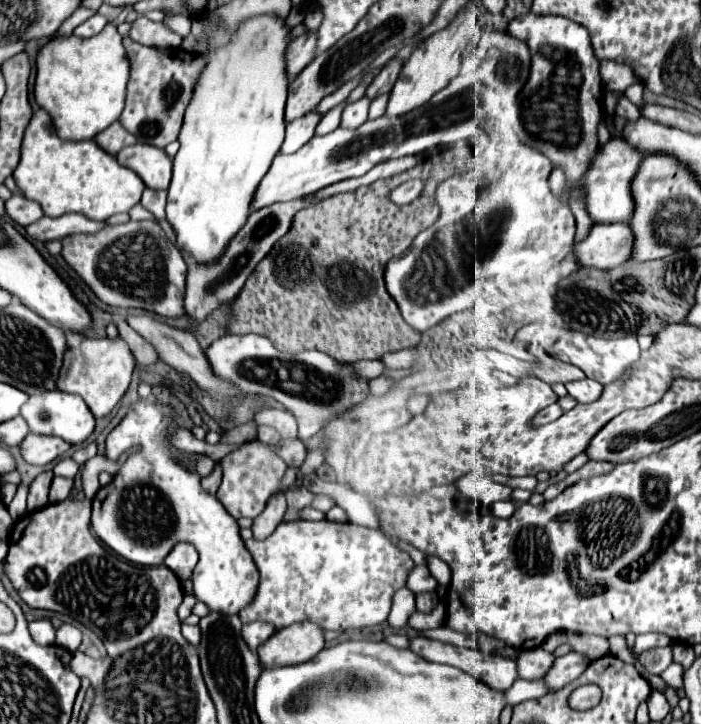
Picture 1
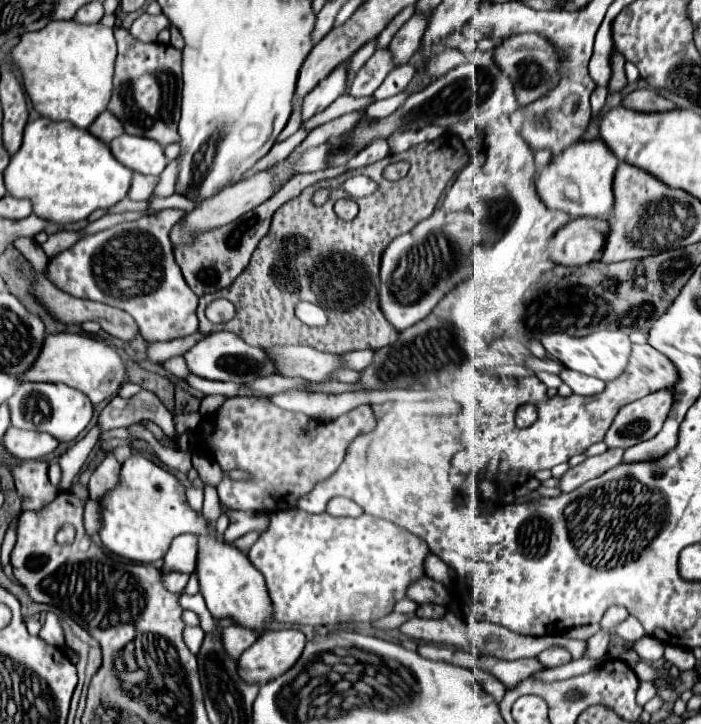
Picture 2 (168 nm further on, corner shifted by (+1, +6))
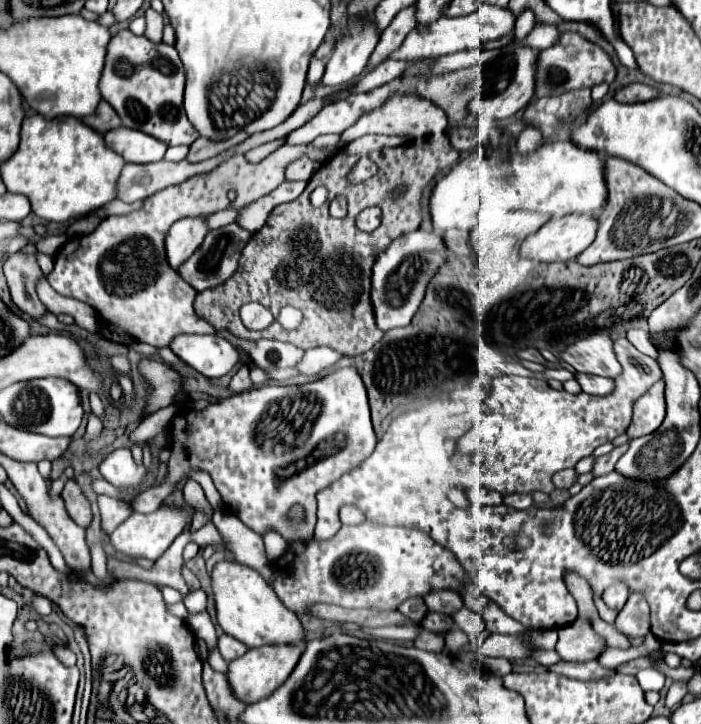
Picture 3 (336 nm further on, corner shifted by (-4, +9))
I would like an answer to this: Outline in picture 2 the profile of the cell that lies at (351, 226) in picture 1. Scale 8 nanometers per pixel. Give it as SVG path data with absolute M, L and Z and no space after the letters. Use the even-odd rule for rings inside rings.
M444 133L436 141L408 149L408 153L392 153L390 157L376 161L376 165L350 169L332 181L318 181L304 189L300 197L284 203L272 217L270 233L258 243L248 267L232 281L232 285L220 289L220 293L200 297L200 331L230 331L244 337L250 345L308 345L334 355L392 345L398 339L398 331L384 319L378 307L380 257L392 239L412 231L420 221L432 215L446 183L462 169L462 165L468 165L468 149L462 139L460 145L456 145L458 141L454 137L456 135ZM400 159L410 163L408 175L400 181L386 181L382 169ZM352 175L368 175L378 189L370 197L354 199L360 209L358 215L352 221L342 221L334 213L334 203L348 197L338 185ZM322 187L332 187L334 191L322 207L314 207L310 199L314 191ZM218 297L232 301L236 307L236 317L222 325L210 323L204 315L206 305ZM298 301L320 305L328 315L328 325L306 327L300 323L294 315Z

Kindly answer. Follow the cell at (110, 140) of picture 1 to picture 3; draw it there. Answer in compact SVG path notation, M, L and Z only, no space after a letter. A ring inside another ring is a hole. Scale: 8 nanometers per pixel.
M101 100L97 112L91 114L91 116L85 116L83 122L85 122L87 126L91 126L93 130L101 132L101 134L105 134L105 132L115 130L115 128L121 126L121 118L117 118L117 112L115 112L105 100Z

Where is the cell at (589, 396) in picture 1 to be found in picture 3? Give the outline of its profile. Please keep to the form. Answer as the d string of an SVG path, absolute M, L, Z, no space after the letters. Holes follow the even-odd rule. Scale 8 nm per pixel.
M575 374L575 380L581 384L583 392L587 394L597 394L597 396L605 396L613 390L613 380L611 378L603 378L603 376L593 376L593 374Z

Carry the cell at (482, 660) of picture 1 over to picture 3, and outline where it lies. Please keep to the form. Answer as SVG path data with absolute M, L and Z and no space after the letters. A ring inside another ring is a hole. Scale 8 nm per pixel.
M595 660L591 662L557 662L553 666L549 666L551 672L563 674L567 678L577 678L577 680L589 680L589 678L601 678L605 674L613 674L615 670L607 670L603 666L599 666Z

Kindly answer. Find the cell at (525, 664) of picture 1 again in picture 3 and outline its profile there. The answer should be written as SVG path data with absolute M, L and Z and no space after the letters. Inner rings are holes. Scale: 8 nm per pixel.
M577 618L573 624L559 630L559 642L555 646L555 652L561 660L587 662L595 660L603 648L605 640L591 630L587 620Z

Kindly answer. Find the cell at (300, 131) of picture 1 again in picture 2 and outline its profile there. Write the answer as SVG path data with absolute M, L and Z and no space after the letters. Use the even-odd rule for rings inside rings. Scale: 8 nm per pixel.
M344 63L340 69L336 69L336 73L330 73L328 77L324 77L324 81L320 81L320 85L316 85L316 89L308 93L308 97L304 97L302 121L308 121L312 115L326 109L336 97L344 95L346 89L348 89L348 73Z

